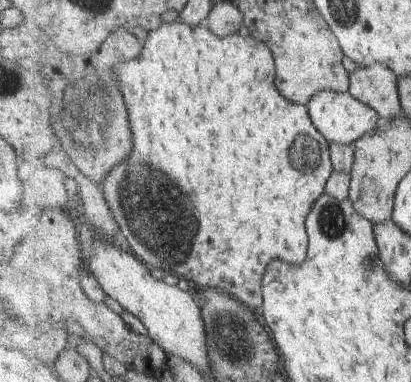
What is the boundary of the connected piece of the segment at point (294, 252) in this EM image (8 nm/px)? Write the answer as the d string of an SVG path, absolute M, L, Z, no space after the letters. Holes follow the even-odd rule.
M173 16L167 18L156 30L148 32L147 35L147 39L141 42L142 51L136 58L119 62L111 68L113 75L120 83L128 109L130 126L134 133L134 151L111 170L110 176L102 181L102 187L98 189L103 194L111 215L121 227L122 233L127 235L131 249L147 265L151 268L159 267L178 277L182 276L201 288L221 288L243 305L249 306L255 313L259 313L264 304L263 278L270 261L275 258L299 265L308 258L310 235L306 228L306 221L314 203L325 193L326 183L334 172L330 152L331 142L315 127L307 105L289 101L278 90L274 53L264 41L258 40L245 31L221 37L205 22L193 26ZM159 171L167 171L169 175L181 177L181 179L171 179L171 185L169 185L169 179L159 179ZM177 191L185 195L187 201L177 199Z

